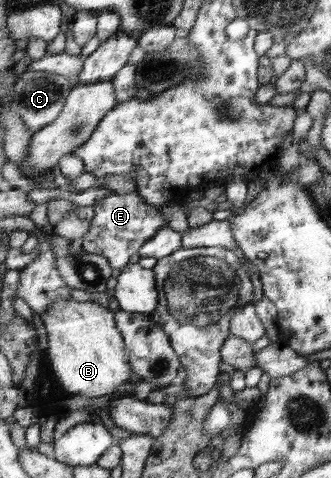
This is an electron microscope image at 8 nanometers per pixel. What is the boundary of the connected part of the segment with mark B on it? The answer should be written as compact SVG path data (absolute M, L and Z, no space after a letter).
M73 296L58 297L50 308L42 312L42 322L48 334L49 364L56 376L56 386L62 387L66 392L81 397L104 396L118 392L118 386L130 378L130 366L126 350L125 340L122 340L121 330L118 329L117 320L114 320L114 312L94 304L94 301L78 301Z

